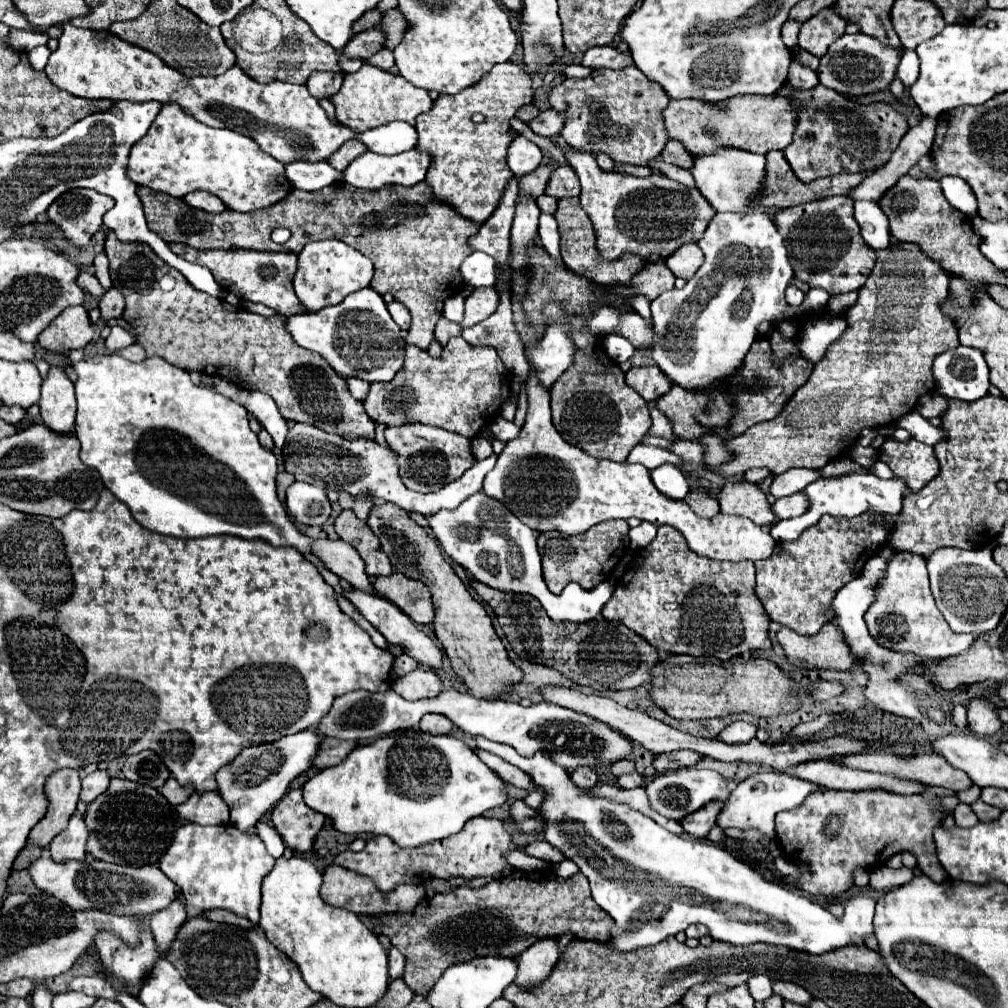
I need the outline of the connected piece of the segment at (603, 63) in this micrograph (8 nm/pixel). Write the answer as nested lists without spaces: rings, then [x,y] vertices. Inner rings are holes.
[[[604,45],[604,47],[592,47],[584,53],[584,67],[588,69],[620,69],[626,65],[632,65],[632,57],[630,51],[628,53],[620,53],[616,47]]]

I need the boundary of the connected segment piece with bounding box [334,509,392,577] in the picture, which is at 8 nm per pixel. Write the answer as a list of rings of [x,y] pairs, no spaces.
[[[346,509],[336,517],[336,533],[340,535],[342,541],[350,543],[360,557],[366,563],[366,573],[370,577],[380,577],[380,575],[392,575],[392,565],[388,555],[382,551],[378,537],[372,533],[372,529],[360,521],[354,511]]]

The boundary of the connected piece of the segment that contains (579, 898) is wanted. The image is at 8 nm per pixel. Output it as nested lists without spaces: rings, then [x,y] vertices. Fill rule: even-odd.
[[[514,871],[510,877],[490,881],[482,887],[458,887],[454,891],[436,893],[430,899],[422,899],[422,903],[416,905],[412,913],[382,913],[370,917],[374,923],[374,933],[386,935],[392,941],[392,945],[406,957],[404,981],[416,995],[422,997],[428,995],[428,991],[440,979],[444,969],[454,963],[464,963],[474,957],[486,955],[518,957],[538,939],[560,937],[564,933],[572,933],[574,937],[584,941],[606,941],[612,925],[610,915],[594,903],[588,879],[582,873],[562,879],[554,871]]]

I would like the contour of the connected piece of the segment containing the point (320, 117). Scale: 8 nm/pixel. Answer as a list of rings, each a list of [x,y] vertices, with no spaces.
[[[66,23],[60,45],[50,55],[44,71],[56,87],[76,97],[110,101],[174,101],[188,115],[210,127],[226,127],[252,137],[260,149],[284,165],[296,159],[310,163],[326,161],[344,141],[354,139],[356,135],[348,127],[332,123],[304,85],[282,81],[262,85],[250,79],[238,65],[218,77],[184,77],[154,53],[124,43],[110,31],[80,29]]]

